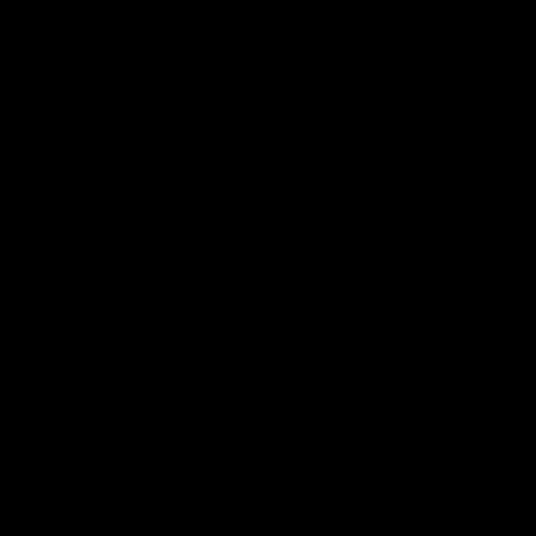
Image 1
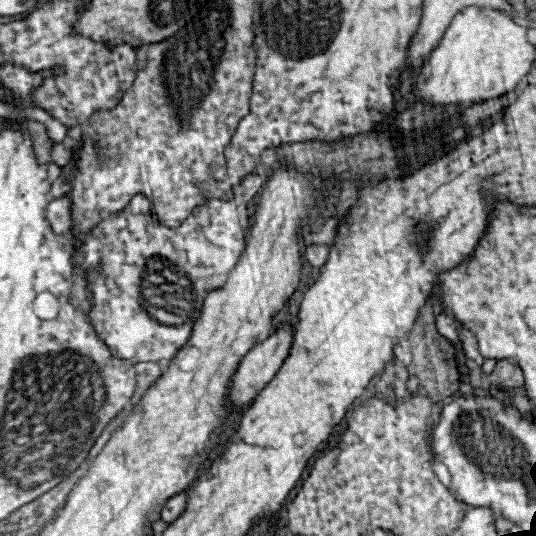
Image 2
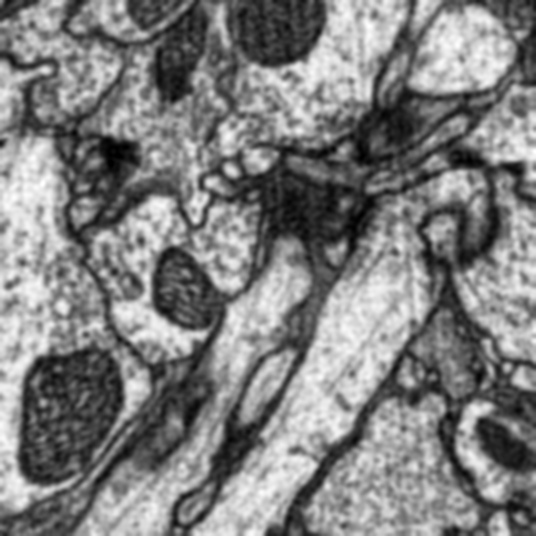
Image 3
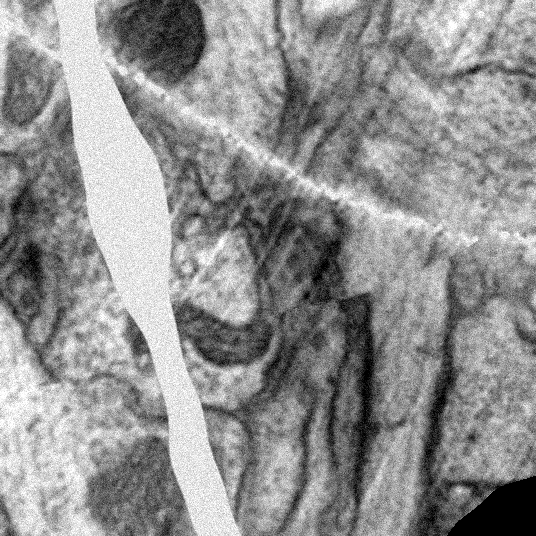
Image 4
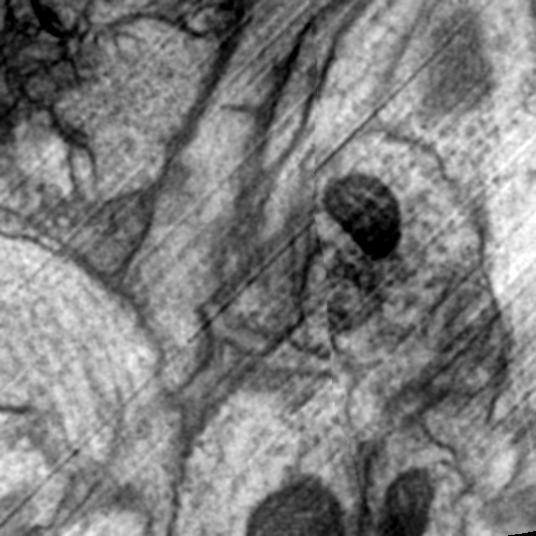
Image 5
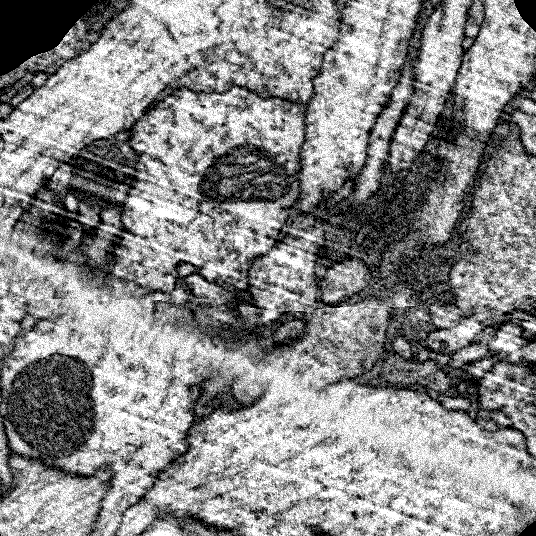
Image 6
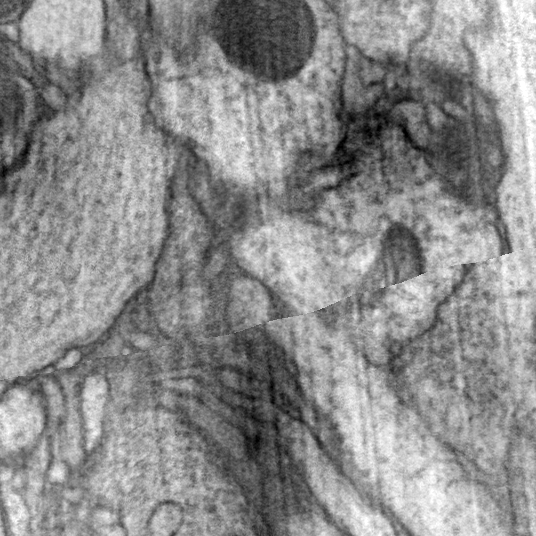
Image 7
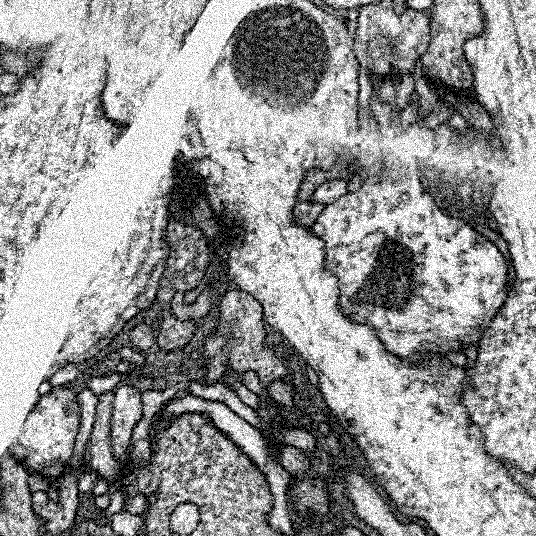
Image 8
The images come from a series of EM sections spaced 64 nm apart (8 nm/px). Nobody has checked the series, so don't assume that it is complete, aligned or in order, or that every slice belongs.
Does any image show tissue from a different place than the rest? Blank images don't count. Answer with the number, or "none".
none

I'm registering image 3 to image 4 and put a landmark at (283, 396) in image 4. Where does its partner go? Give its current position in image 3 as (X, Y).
(200, 372)

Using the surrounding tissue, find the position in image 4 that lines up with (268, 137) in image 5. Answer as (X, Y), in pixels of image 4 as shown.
(360, 407)

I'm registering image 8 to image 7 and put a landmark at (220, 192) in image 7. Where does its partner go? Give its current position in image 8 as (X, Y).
(219, 210)

